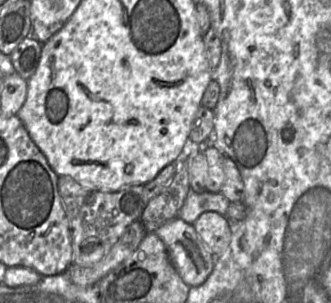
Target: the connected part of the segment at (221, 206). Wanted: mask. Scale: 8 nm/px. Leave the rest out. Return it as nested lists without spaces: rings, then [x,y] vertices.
[[[190,189],[177,218],[186,223],[193,224],[204,212],[213,211],[223,216],[226,215],[230,201],[221,192],[196,193]]]

